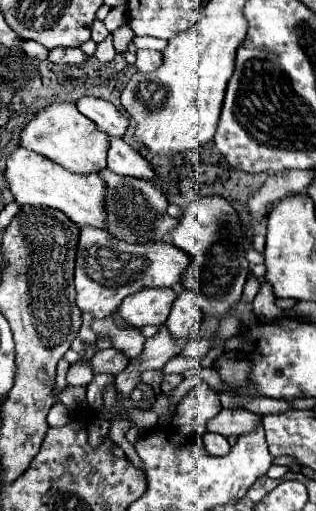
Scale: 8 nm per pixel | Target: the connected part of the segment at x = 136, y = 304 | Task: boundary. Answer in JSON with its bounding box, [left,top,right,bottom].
[118,287,176,329]

